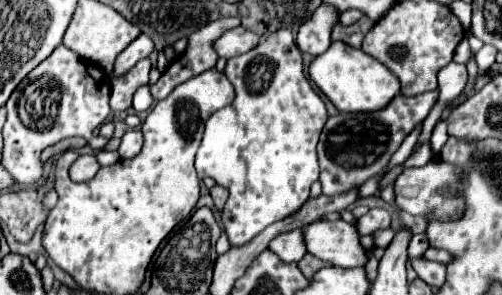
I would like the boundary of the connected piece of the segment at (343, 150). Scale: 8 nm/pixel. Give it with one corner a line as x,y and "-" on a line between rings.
437,91
421,93
415,97
395,95
393,103
385,111
369,113
339,113
329,117
317,145
317,157
321,165
321,187
325,195
341,195
363,185
367,179
383,173
399,149
403,139
421,123
437,101

